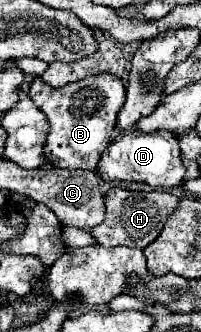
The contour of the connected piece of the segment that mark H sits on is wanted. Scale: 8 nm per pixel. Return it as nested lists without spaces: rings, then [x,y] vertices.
[[[111,187],[105,197],[105,221],[89,227],[91,237],[99,245],[113,247],[113,245],[125,245],[125,247],[147,247],[147,243],[155,241],[159,231],[163,229],[163,223],[167,221],[167,215],[177,207],[177,197],[167,191],[129,191],[121,187]]]

